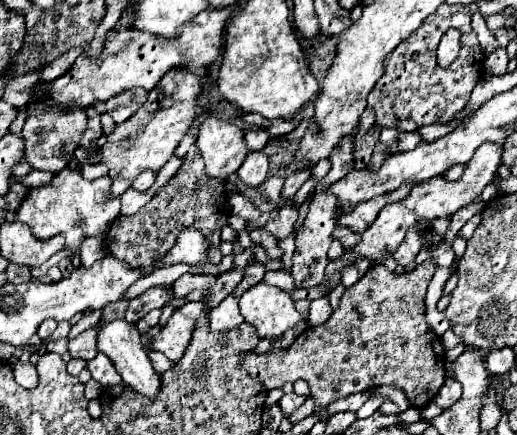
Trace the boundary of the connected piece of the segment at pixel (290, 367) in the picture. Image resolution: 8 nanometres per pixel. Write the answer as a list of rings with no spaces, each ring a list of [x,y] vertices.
[[[424,261],[412,271],[404,271],[396,275],[386,265],[374,265],[366,271],[364,277],[360,277],[358,283],[348,287],[340,299],[340,305],[334,309],[330,319],[318,327],[308,327],[304,333],[300,333],[294,343],[288,349],[280,349],[268,355],[254,355],[248,353],[240,359],[240,367],[248,373],[248,377],[258,379],[264,389],[282,387],[286,381],[308,381],[314,397],[314,413],[320,415],[320,409],[324,409],[328,403],[334,403],[338,399],[344,399],[354,393],[372,391],[380,385],[392,385],[406,393],[408,401],[420,399],[420,407],[426,407],[434,401],[436,393],[440,391],[446,371],[444,371],[444,349],[440,345],[438,335],[430,331],[426,319],[424,319],[424,297],[426,287],[436,271],[436,265],[432,261]]]

